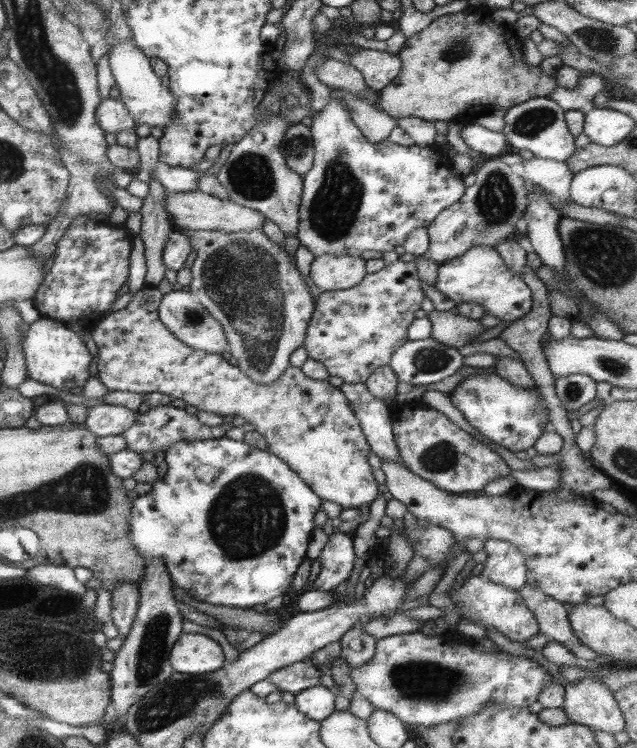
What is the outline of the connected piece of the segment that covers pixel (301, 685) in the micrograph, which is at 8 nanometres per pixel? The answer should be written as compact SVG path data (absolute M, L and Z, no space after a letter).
M302 661L271 673L267 680L279 691L297 695L301 690L320 685L319 671L310 662Z

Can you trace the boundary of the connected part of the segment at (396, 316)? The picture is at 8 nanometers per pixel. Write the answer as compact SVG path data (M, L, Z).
M399 258L393 263L384 263L381 270L375 271L371 274L366 274L360 281L359 284L352 286L345 290L334 290L321 292L314 306L313 313L309 320L306 335L304 336L303 347L306 350L306 355L309 358L314 358L317 362L320 362L326 371L331 376L339 376L342 382L345 384L361 384L365 382L365 379L380 366L388 366L388 362L391 360L392 354L405 342L407 341L407 327L413 322L414 312L420 310L420 302L425 298L425 293L420 287L420 280L418 272L415 268L416 262L412 258Z

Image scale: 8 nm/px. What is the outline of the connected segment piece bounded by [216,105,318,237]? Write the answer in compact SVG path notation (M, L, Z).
M307 105L292 109L279 107L279 110L277 114L269 113L266 122L256 124L240 142L229 146L229 156L218 170L216 180L229 192L229 201L259 212L265 219L275 222L285 236L291 234L296 237L302 177L285 164L284 154L279 153L277 148L285 130L289 128L287 122L299 123L305 116L312 119L318 111L311 111Z

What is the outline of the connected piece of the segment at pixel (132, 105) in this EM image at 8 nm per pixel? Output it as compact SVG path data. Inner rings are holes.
M132 39L114 43L108 50L108 66L120 92L120 101L127 107L136 127L147 124L166 129L172 119L173 97L167 86L161 85L160 77L152 71L149 58L135 48Z

